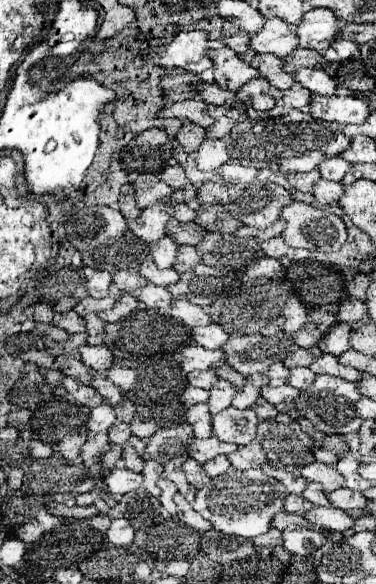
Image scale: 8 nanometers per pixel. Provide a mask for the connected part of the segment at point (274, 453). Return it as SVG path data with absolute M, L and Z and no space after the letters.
M278 414L278 416L270 418L270 420L258 422L256 438L248 446L238 448L232 454L228 454L228 460L236 470L248 470L248 468L258 468L262 464L270 464L270 466L280 468L280 470L296 472L296 470L300 470L300 466L306 466L308 462L314 460L314 456L312 456L312 440L300 430L296 420L292 420L286 414Z

